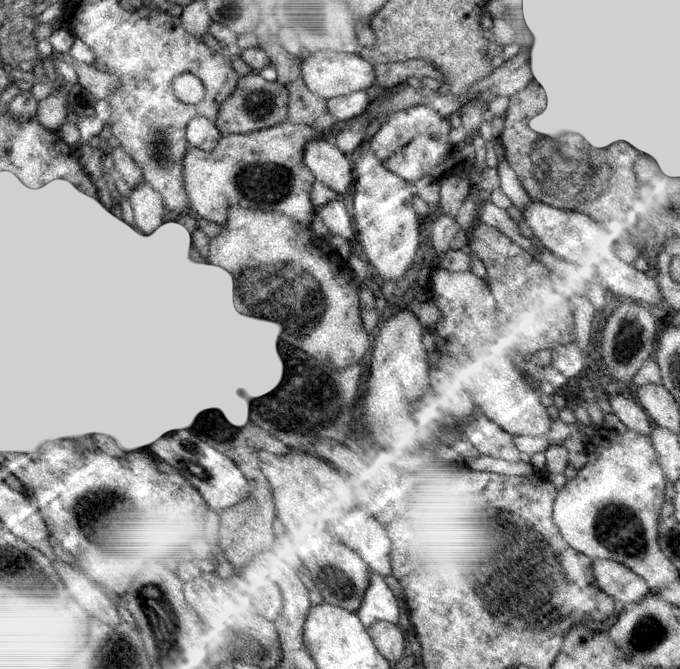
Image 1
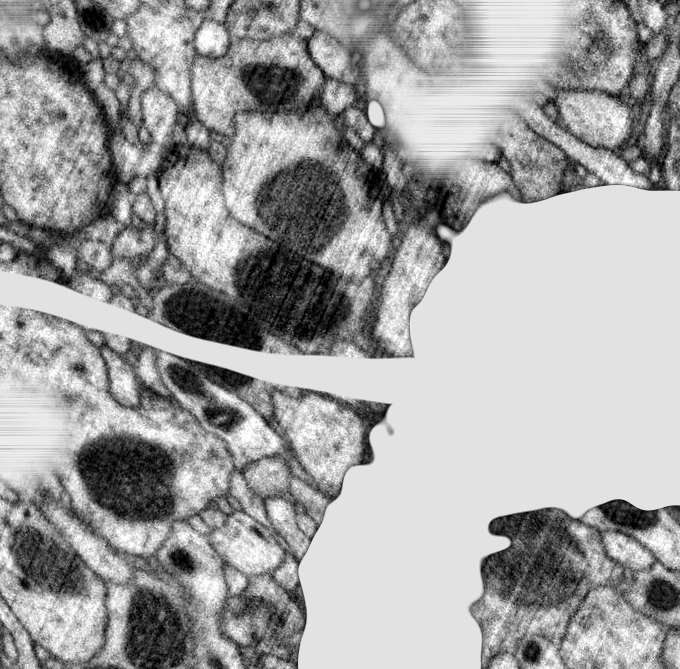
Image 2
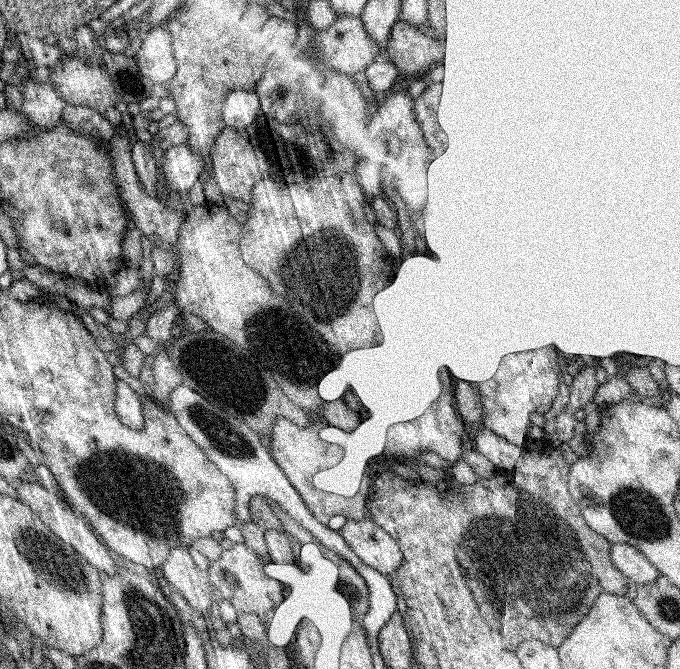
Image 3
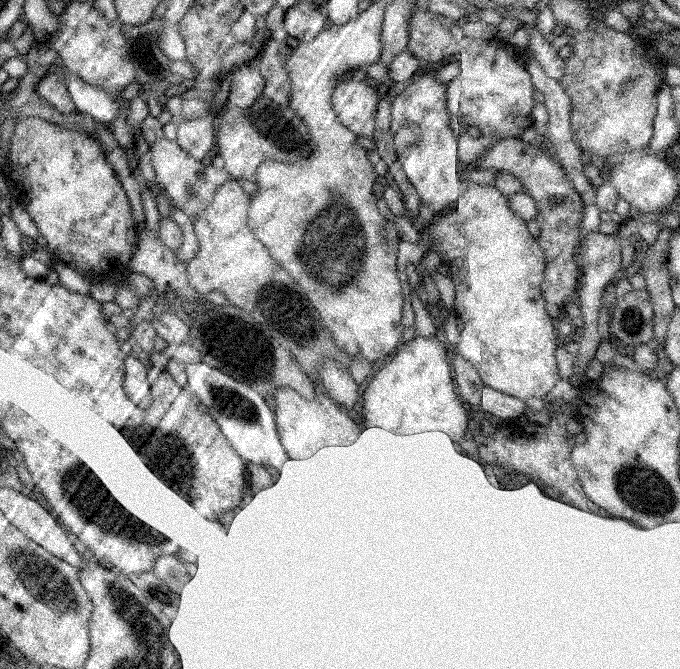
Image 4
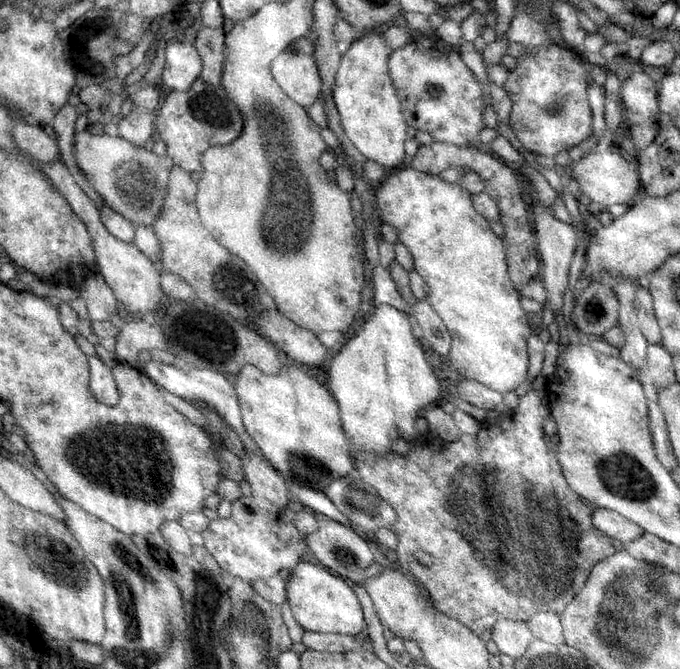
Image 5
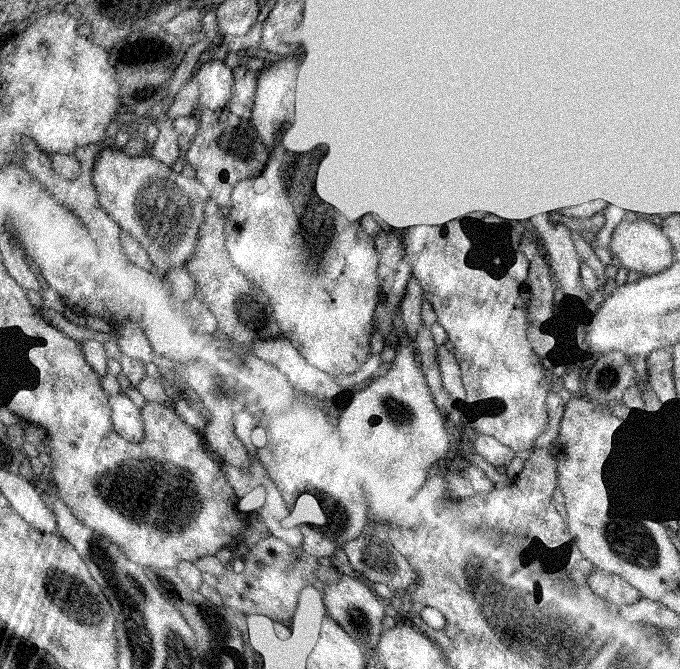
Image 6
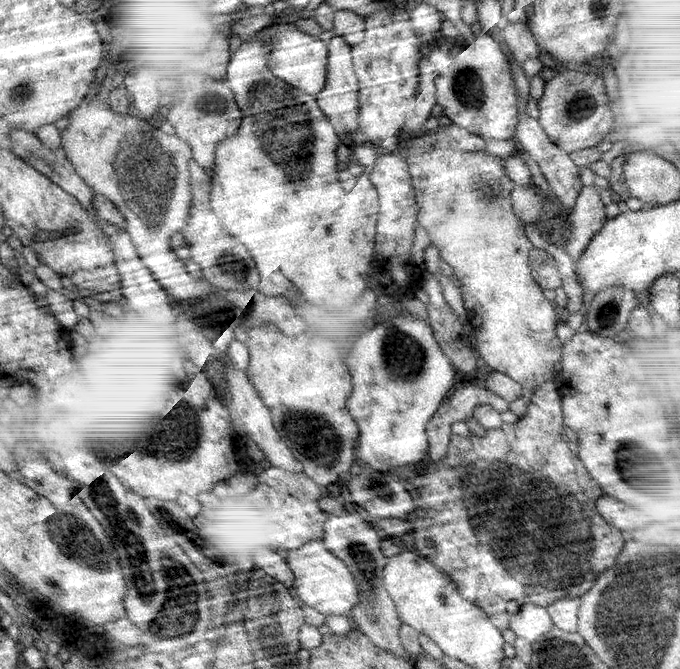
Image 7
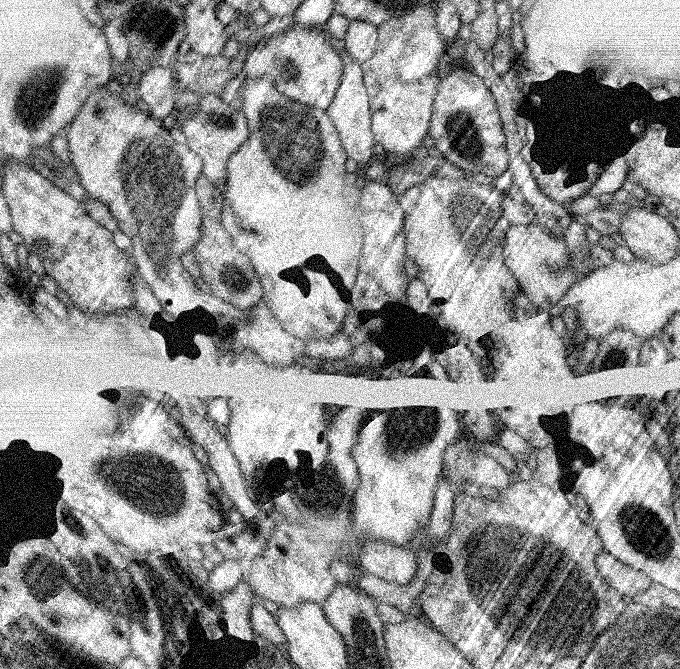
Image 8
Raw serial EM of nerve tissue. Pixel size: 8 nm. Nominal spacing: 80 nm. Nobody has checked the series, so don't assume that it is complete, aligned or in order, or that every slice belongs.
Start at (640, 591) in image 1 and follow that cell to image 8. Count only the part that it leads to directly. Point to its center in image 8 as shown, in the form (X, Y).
(624, 580)

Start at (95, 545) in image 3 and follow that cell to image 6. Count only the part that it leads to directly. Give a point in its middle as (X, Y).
(26, 499)

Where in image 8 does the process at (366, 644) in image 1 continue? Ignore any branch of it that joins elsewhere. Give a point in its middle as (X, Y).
(317, 649)

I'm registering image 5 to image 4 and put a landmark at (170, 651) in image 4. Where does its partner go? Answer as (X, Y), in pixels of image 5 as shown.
(180, 616)

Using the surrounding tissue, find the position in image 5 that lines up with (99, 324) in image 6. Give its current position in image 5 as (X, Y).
(65, 292)

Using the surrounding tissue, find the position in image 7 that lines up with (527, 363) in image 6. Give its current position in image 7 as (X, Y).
(532, 293)

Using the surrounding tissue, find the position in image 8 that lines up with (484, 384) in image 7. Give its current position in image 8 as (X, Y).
(493, 438)

